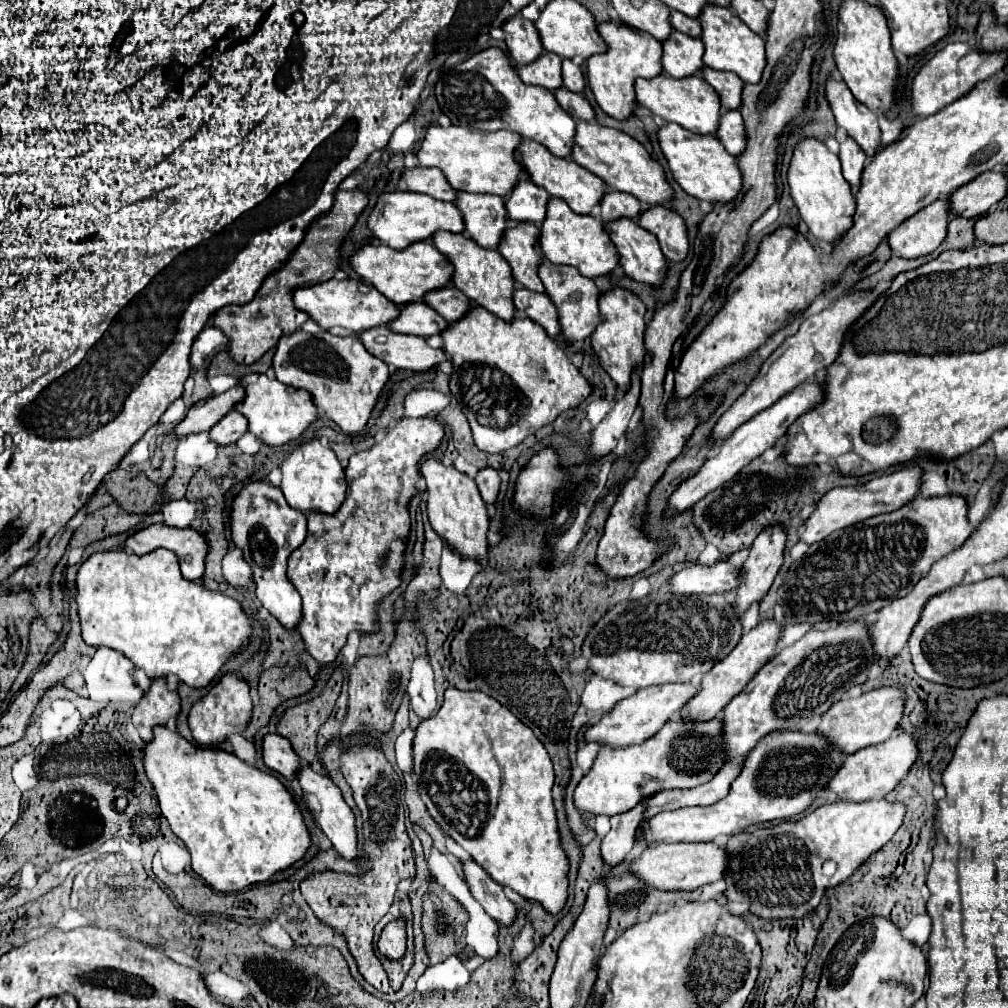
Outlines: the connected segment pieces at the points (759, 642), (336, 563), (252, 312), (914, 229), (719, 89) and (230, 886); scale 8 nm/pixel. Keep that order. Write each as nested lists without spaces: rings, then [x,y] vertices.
[[[760,621],[752,631],[742,635],[738,645],[730,651],[730,655],[726,659],[722,659],[720,663],[716,663],[716,667],[710,669],[702,677],[700,691],[682,707],[680,717],[684,721],[694,721],[694,723],[702,723],[702,721],[710,721],[710,719],[718,717],[722,707],[726,707],[726,703],[734,695],[738,695],[746,687],[746,683],[758,673],[758,669],[772,657],[774,647],[780,639],[780,629],[782,629],[782,625],[776,621]]]
[[[398,419],[396,425],[388,427],[388,433],[380,443],[349,458],[346,467],[348,493],[342,507],[334,515],[324,515],[318,511],[308,513],[306,541],[288,557],[288,579],[302,597],[302,619],[296,629],[306,645],[306,651],[318,663],[332,663],[346,643],[350,631],[372,633],[376,629],[378,601],[384,593],[390,593],[400,583],[398,577],[402,569],[402,553],[410,531],[408,501],[416,491],[420,459],[426,453],[432,453],[440,445],[442,437],[444,427],[436,419]]]
[[[336,191],[334,205],[328,213],[316,217],[312,225],[306,229],[304,241],[290,253],[286,263],[282,263],[280,269],[272,271],[262,287],[258,289],[252,303],[246,305],[234,305],[234,307],[222,307],[214,319],[212,325],[220,329],[228,337],[228,353],[238,363],[254,363],[258,361],[270,347],[278,343],[282,335],[290,335],[300,329],[304,321],[308,321],[308,315],[298,311],[294,307],[292,295],[298,287],[314,285],[320,281],[326,281],[334,275],[338,267],[338,245],[350,231],[350,227],[356,223],[360,211],[366,207],[368,199],[360,191]]]
[[[938,199],[926,211],[918,211],[918,215],[906,219],[906,223],[888,235],[892,253],[904,259],[918,259],[932,253],[946,237],[948,215],[948,203]]]
[[[704,67],[700,75],[720,95],[722,109],[738,109],[738,103],[742,101],[742,79],[738,79],[738,75],[730,75],[726,71],[714,71],[710,67]]]
[[[166,677],[152,679],[150,689],[142,695],[138,705],[134,707],[132,723],[138,729],[140,737],[148,741],[144,747],[144,771],[150,783],[154,785],[162,815],[168,819],[172,831],[184,841],[184,845],[192,855],[192,869],[214,891],[230,893],[240,891],[252,883],[268,881],[280,869],[286,869],[298,859],[302,859],[310,845],[310,835],[304,825],[302,813],[294,803],[292,795],[286,791],[286,787],[274,775],[260,771],[252,765],[246,765],[234,753],[228,753],[224,749],[200,747],[184,739],[178,731],[170,731],[166,723],[170,717],[176,717],[178,711],[180,711],[180,697],[176,691],[168,689]]]

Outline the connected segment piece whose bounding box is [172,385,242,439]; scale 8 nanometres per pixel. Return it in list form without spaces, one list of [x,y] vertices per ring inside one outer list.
[[[234,387],[228,389],[222,395],[216,397],[208,397],[204,401],[198,401],[190,407],[188,415],[172,429],[172,435],[176,439],[182,439],[186,435],[192,433],[204,433],[210,431],[210,427],[214,427],[214,423],[218,423],[230,407],[234,407],[234,403],[238,403],[238,399],[242,399],[242,387]]]

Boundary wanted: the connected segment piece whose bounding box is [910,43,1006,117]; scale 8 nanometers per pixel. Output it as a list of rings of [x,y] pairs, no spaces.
[[[948,43],[948,47],[940,49],[928,63],[924,63],[912,81],[912,111],[916,117],[928,117],[944,109],[946,105],[954,103],[962,95],[966,95],[970,89],[974,89],[976,83],[990,79],[1002,71],[1006,65],[1006,55],[982,55],[980,51],[972,49],[968,43]]]

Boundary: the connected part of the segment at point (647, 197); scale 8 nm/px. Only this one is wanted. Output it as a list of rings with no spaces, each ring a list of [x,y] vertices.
[[[578,121],[576,123],[576,135],[572,143],[570,157],[580,163],[584,169],[600,177],[610,189],[624,191],[634,195],[636,199],[644,201],[646,205],[662,205],[664,201],[672,199],[672,189],[666,183],[664,169],[658,161],[654,161],[648,151],[630,135],[624,131],[602,127],[594,121]]]

